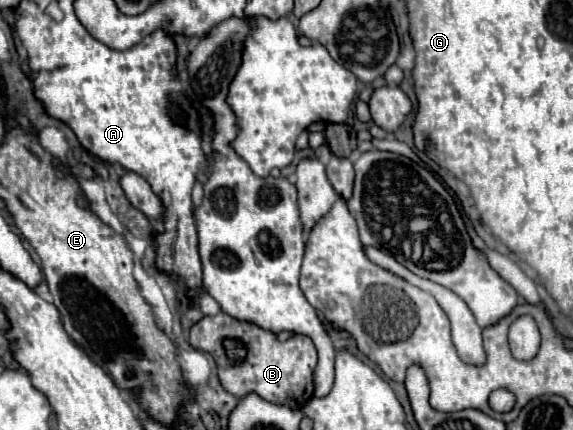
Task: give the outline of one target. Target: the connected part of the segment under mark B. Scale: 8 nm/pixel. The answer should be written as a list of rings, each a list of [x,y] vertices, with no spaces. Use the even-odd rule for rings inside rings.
[[[220,312],[216,316],[204,316],[200,322],[196,322],[190,328],[190,346],[202,352],[208,352],[218,368],[218,378],[220,384],[226,392],[242,398],[248,392],[256,392],[268,402],[274,404],[284,404],[288,408],[302,408],[314,392],[314,368],[316,368],[316,348],[312,340],[304,334],[296,334],[286,342],[280,342],[274,332],[262,330],[260,326],[246,322],[246,320],[236,320],[228,316],[226,312]],[[224,338],[238,338],[248,346],[248,356],[246,360],[234,364],[222,346]]]

